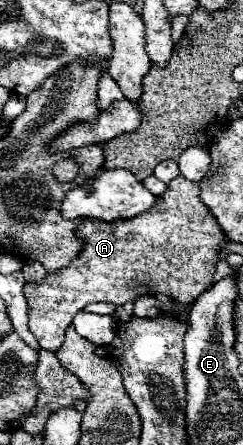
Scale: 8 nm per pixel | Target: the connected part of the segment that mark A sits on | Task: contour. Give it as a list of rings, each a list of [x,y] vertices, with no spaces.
[[[180,176],[168,184],[166,194],[158,196],[150,210],[134,218],[122,218],[114,222],[86,218],[82,226],[76,226],[76,232],[78,238],[84,242],[84,248],[74,258],[74,262],[56,272],[46,272],[46,278],[40,284],[26,282],[22,290],[28,302],[28,330],[34,334],[40,348],[48,352],[56,352],[62,346],[64,332],[72,324],[74,314],[92,302],[112,302],[120,306],[130,300],[136,300],[138,296],[166,294],[172,300],[190,306],[212,284],[212,276],[218,262],[218,246],[226,240],[222,228],[218,226],[218,222],[214,222],[210,210],[202,206],[202,200],[198,196],[198,184]]]

